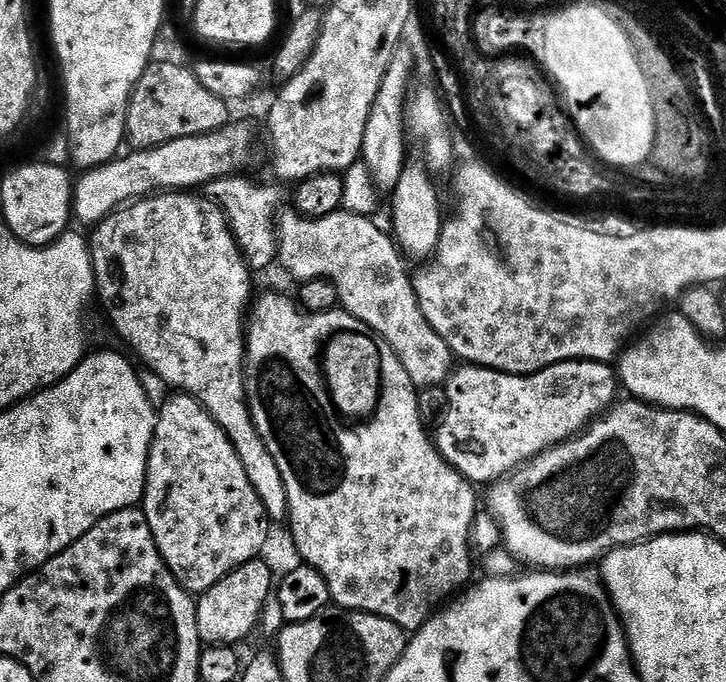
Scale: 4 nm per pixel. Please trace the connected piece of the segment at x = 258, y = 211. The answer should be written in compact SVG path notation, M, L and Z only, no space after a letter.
M244 174L209 180L206 185L206 196L224 212L228 229L240 245L244 259L253 269L264 268L274 260L274 215L277 213L276 203L279 202L280 196L270 185L247 180L242 175Z

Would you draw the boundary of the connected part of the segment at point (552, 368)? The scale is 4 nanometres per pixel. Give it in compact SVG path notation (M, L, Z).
M563 360L541 368L531 376L515 376L509 372L496 372L492 368L457 367L448 376L443 389L444 396L448 399L448 413L444 420L452 427L454 435L464 439L464 444L470 451L480 455L476 464L468 460L459 465L462 475L477 485L495 482L520 466L516 464L538 455L543 448L574 435L584 423L585 427L607 407L608 401L605 401L608 396L614 395L618 389L617 373L613 369L611 372L608 367L607 363L598 360Z

